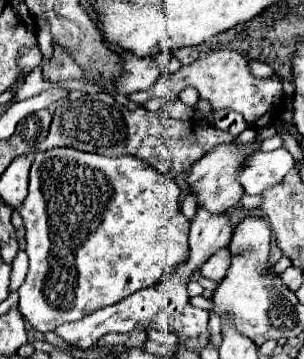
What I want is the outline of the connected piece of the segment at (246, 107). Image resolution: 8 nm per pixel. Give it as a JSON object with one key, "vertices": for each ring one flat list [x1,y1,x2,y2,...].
{"vertices":[[218,50,214,54,210,54,208,58,202,58,202,60,196,60,194,64,190,66,182,66,176,74,172,76,162,76,150,90,142,90,142,92,134,92,130,94,128,98,142,106,144,102,148,102,150,98,166,98,168,92,172,94,178,94,182,92,184,88,196,88,200,98,206,100,212,110,222,110,222,108,228,108,228,110,236,110,244,116,246,124,254,130,262,130,270,124,274,124,280,116,280,104,282,104,282,82,276,78,266,78,266,80,260,80,256,76,252,76,250,68,248,68,248,60,234,52,234,50]]}

